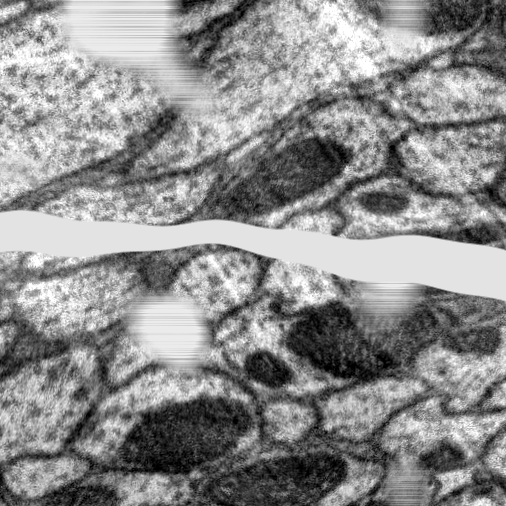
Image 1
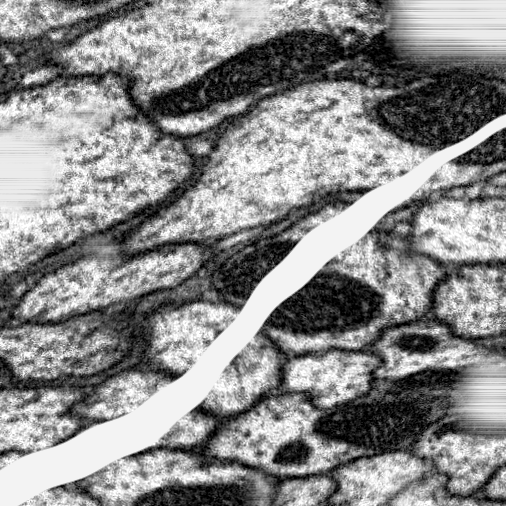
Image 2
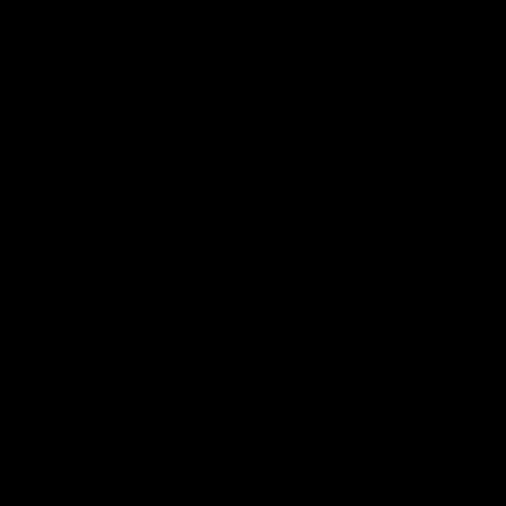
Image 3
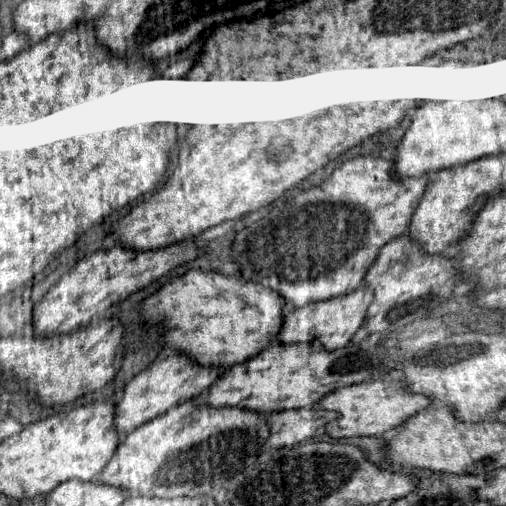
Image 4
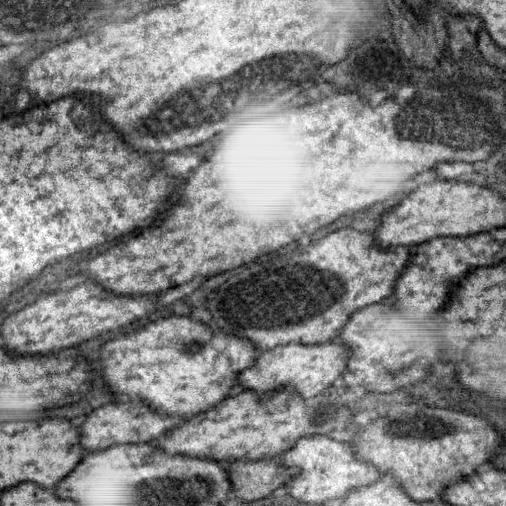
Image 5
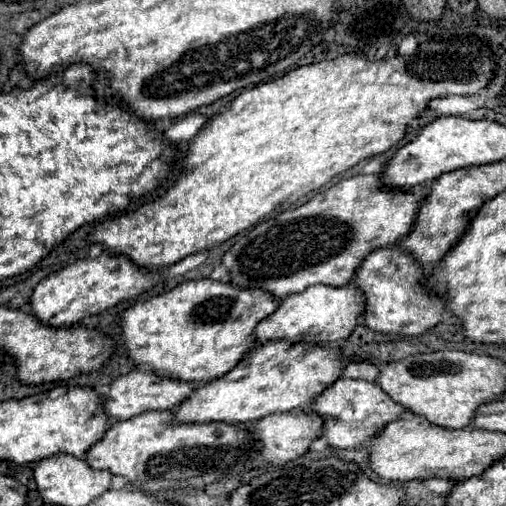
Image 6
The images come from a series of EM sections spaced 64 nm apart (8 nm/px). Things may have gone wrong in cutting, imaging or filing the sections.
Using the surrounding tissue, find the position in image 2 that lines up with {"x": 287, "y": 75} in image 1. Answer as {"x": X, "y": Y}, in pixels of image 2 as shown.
{"x": 298, "y": 167}

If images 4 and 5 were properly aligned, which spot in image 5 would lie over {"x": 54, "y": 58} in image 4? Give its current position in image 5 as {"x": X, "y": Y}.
{"x": 67, "y": 117}

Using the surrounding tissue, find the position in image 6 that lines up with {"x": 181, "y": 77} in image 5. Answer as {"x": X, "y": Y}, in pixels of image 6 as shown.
{"x": 191, "y": 33}

